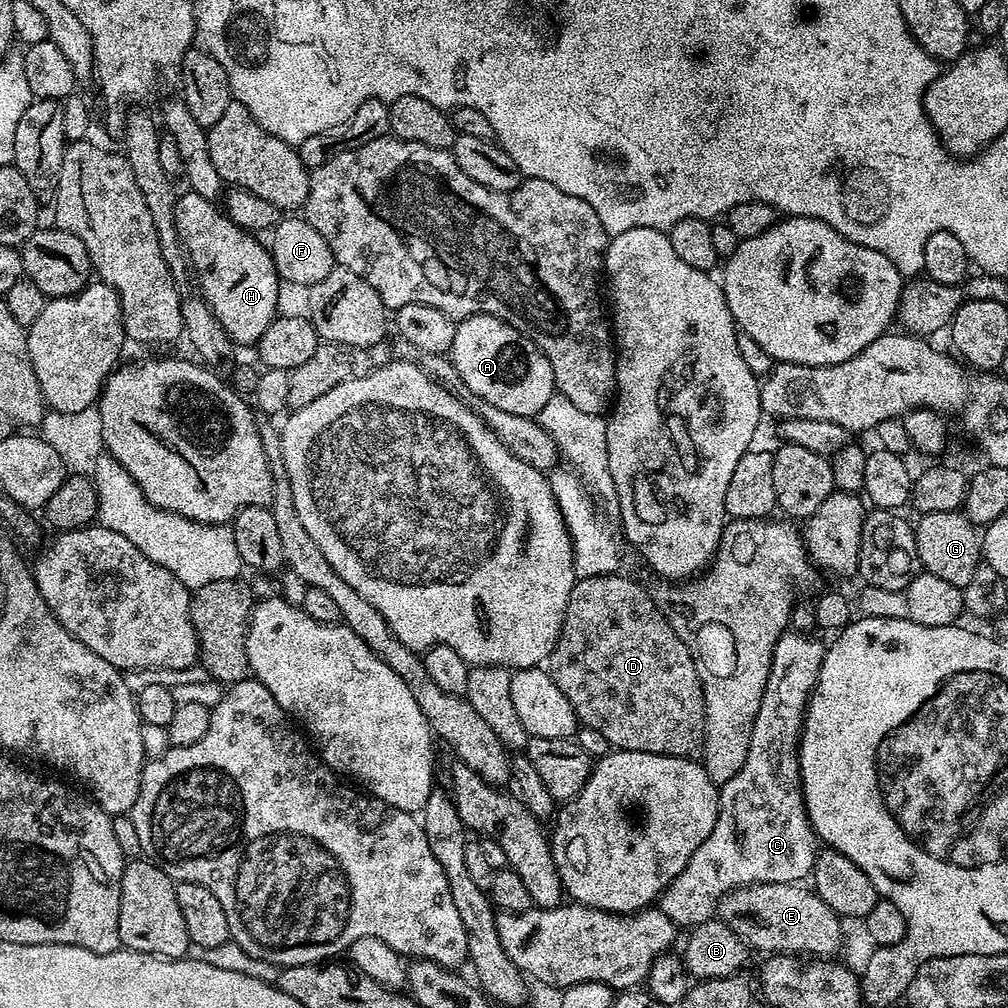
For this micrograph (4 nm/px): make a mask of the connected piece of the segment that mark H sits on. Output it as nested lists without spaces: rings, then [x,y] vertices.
[[[188,190],[185,191],[184,196],[181,195],[176,202],[176,229],[180,235],[180,243],[184,246],[184,251],[188,257],[188,263],[190,265],[191,275],[196,276],[196,284],[200,287],[198,292],[199,299],[203,300],[207,304],[208,309],[211,310],[218,318],[218,322],[227,330],[229,336],[237,345],[240,344],[252,344],[255,345],[262,338],[262,334],[268,329],[268,325],[272,323],[274,317],[277,315],[278,309],[276,309],[276,303],[280,300],[280,284],[282,285],[282,277],[276,272],[276,264],[272,260],[271,251],[267,247],[264,248],[259,244],[257,237],[251,232],[244,231],[243,228],[239,228],[233,220],[229,219],[227,215],[219,207],[213,204],[213,201],[202,198],[197,192]]]

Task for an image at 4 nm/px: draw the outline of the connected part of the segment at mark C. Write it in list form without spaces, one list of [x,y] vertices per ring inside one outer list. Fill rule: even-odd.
[[[792,630],[781,636],[772,655],[772,672],[766,682],[762,706],[754,722],[750,750],[746,762],[734,778],[719,785],[720,813],[714,830],[694,850],[690,862],[665,886],[658,897],[658,907],[677,926],[695,926],[713,919],[720,899],[734,888],[746,884],[795,884],[803,881],[816,864],[818,837],[804,807],[804,789],[800,783],[800,733],[804,731],[804,718],[816,683],[820,680],[820,667],[824,665],[825,645],[811,640],[812,636]]]

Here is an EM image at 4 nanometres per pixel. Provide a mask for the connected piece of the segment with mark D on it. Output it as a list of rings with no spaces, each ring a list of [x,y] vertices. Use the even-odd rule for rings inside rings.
[[[620,575],[580,576],[576,584],[568,589],[568,601],[562,614],[560,633],[554,637],[552,650],[546,656],[546,671],[558,686],[558,690],[566,694],[570,706],[574,706],[577,721],[585,728],[598,730],[598,734],[602,734],[602,738],[606,738],[613,749],[621,752],[649,752],[659,756],[699,757],[704,751],[704,691],[694,658],[682,642],[682,638],[670,626],[668,617],[662,610],[658,610],[658,606],[652,600],[651,591],[647,587],[643,588],[638,581]]]

